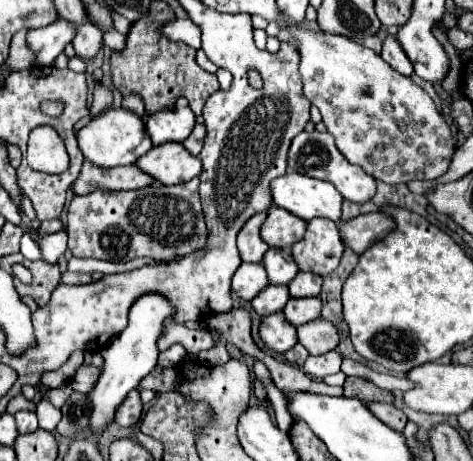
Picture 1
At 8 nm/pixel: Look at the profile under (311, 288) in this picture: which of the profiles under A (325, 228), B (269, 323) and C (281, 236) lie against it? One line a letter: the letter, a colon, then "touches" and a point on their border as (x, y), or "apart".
A: touches (312, 272)
B: apart
C: apart

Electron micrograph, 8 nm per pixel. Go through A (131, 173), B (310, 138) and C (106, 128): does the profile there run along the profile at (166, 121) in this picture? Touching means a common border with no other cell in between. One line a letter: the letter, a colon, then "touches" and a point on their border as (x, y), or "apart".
A: apart
B: apart
C: touches (148, 135)

